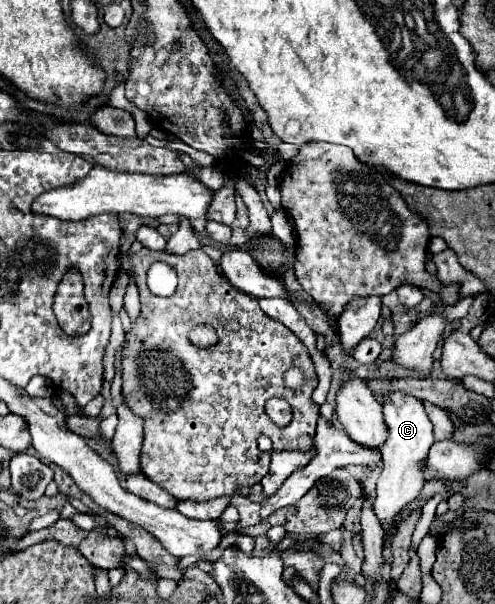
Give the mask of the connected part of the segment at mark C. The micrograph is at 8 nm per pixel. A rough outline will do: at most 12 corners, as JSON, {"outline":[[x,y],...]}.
{"outline":[[383,393],[375,515],[385,531],[423,489],[433,445],[423,401]]}

